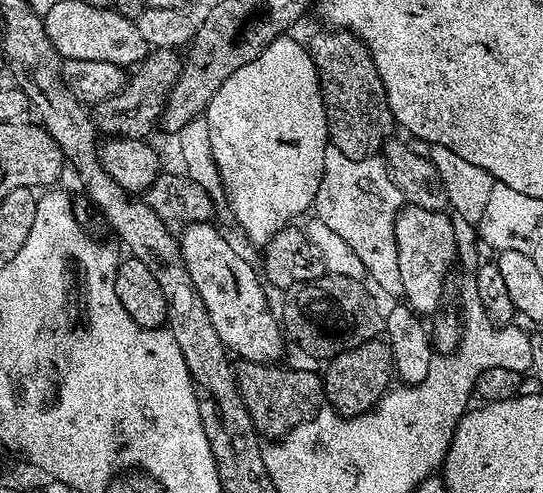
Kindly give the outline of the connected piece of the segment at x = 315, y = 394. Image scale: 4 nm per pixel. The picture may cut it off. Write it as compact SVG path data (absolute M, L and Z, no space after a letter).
M253 364L235 368L235 381L241 398L253 418L253 426L263 438L282 438L301 421L309 420L324 403L323 378L307 368L279 368L272 364Z

